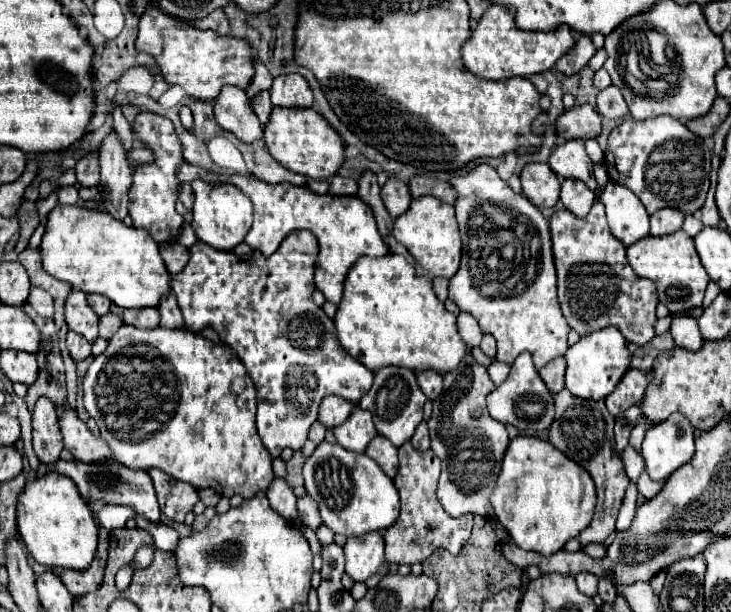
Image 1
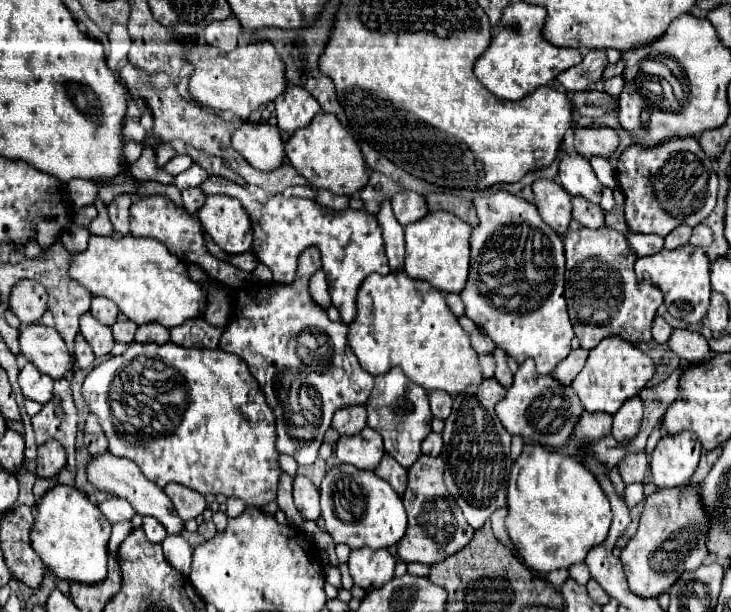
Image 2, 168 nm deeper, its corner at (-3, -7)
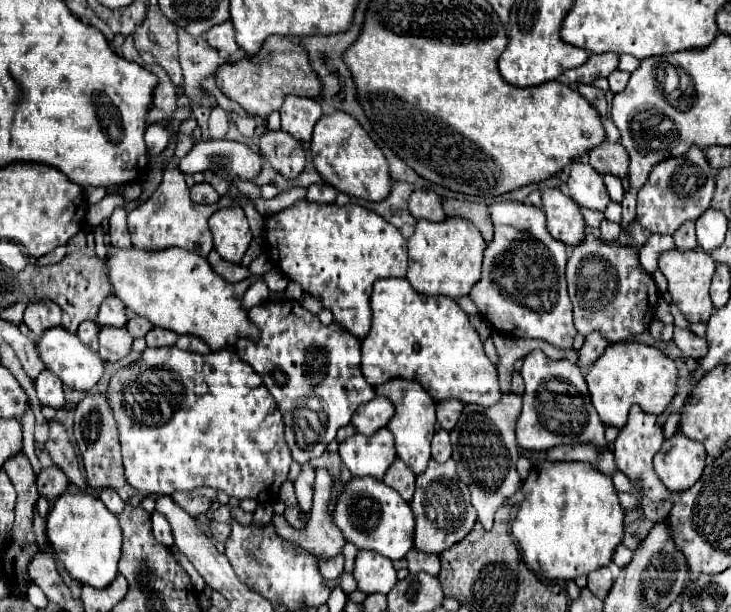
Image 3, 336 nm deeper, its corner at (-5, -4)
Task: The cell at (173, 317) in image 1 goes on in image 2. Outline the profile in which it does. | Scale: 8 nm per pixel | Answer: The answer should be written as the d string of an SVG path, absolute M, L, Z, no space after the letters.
M203 318L187 320L171 330L171 342L183 348L217 348L225 328L207 324Z

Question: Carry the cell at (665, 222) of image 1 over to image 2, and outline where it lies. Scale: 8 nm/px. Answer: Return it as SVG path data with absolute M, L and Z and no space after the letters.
M681 224L681 228L675 228L669 236L665 236L665 248L673 250L673 248L681 248L689 242L689 236L691 236L691 228Z

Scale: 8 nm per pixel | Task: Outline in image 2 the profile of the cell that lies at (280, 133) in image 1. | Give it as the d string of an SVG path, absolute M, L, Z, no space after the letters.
M321 112L319 116L315 116L309 126L297 130L285 142L285 152L289 162L297 168L297 172L303 174L317 190L323 188L323 190L331 190L333 194L355 196L361 188L367 186L369 168L365 164L363 152L355 142L355 138L337 120L335 114Z

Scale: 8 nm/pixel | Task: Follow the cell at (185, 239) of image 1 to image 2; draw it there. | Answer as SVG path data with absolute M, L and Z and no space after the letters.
M249 250L249 252L245 252L245 254L239 254L239 256L231 256L229 262L231 262L233 266L245 270L245 272L253 272L255 266L259 264L259 260L257 260L257 256L255 256L253 250Z

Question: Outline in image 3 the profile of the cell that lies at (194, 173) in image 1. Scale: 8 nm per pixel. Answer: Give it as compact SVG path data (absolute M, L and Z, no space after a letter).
M299 201L297 205L265 219L265 249L273 265L297 281L305 293L323 299L323 307L345 325L355 337L365 337L371 327L369 295L379 277L405 277L407 243L397 227L381 215L349 203L349 205L317 205Z

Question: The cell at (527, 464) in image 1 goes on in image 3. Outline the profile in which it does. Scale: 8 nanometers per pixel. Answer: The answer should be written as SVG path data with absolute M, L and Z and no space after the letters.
M543 461L529 471L521 481L521 493L525 495L519 511L511 523L511 533L521 547L527 567L541 579L575 579L577 575L587 575L591 569L603 567L611 557L615 547L623 537L623 507L617 501L617 491L613 481L607 479L589 463L571 461Z

